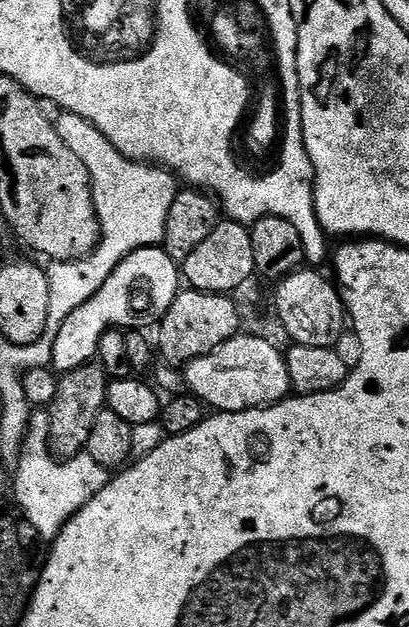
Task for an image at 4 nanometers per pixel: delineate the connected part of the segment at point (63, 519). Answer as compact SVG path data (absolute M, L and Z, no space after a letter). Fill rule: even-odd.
M46 410L35 411L30 417L30 428L26 431L16 471L22 479L21 511L46 542L53 542L70 517L88 506L88 502L92 502L92 498L96 498L112 478L107 468L100 466L91 456L83 454L70 460L59 460L55 456L50 448L50 414Z

